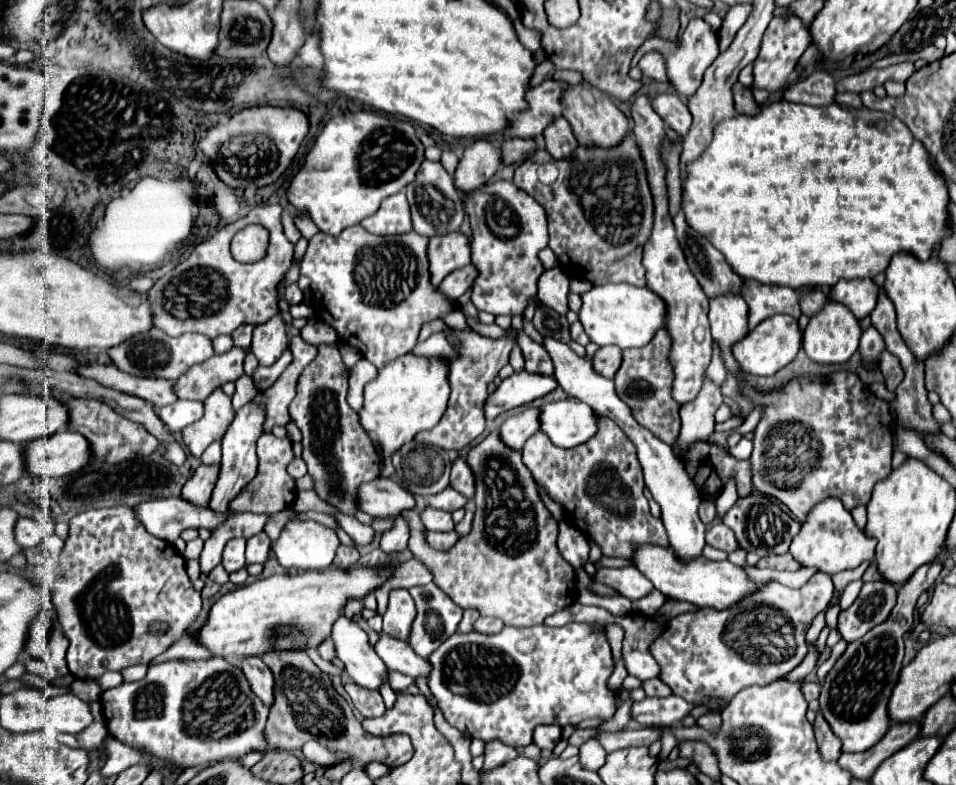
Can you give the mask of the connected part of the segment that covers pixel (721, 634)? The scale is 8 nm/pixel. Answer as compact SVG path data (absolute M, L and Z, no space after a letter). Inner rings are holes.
M817 572L799 590L791 590L779 582L767 582L759 588L759 594L751 594L751 598L737 602L727 610L701 608L699 612L679 614L667 624L663 634L649 646L649 652L655 656L657 664L661 666L659 678L671 688L675 696L681 696L693 706L709 708L707 714L698 718L697 724L709 732L717 732L722 722L719 710L725 708L739 690L753 684L759 686L771 684L773 680L783 678L787 672L791 672L795 666L801 664L801 660L807 654L807 646L805 646L807 628L811 626L811 620L821 610L827 608L831 596L833 596L831 576Z

